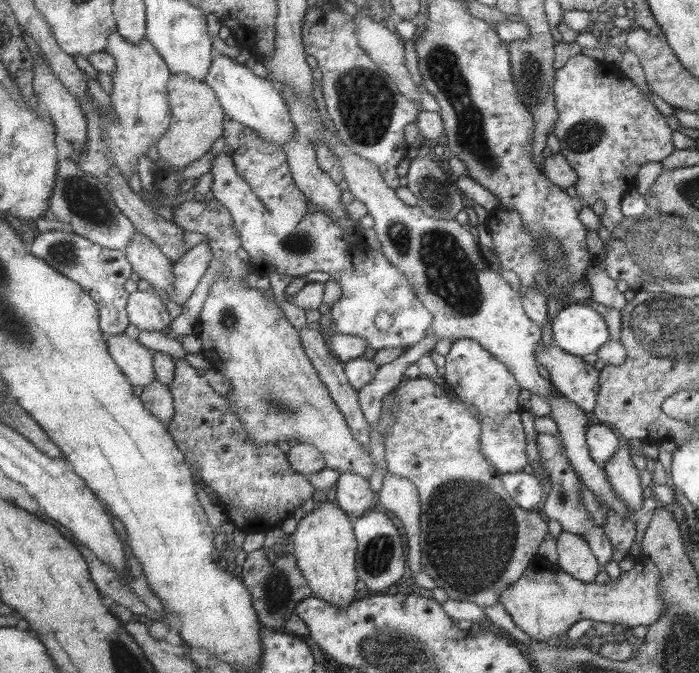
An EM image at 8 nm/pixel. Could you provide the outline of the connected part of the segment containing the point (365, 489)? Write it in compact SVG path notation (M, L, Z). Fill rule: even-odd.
M352 472L340 474L335 488L336 504L355 519L368 512L373 504L373 494L369 490L367 479L363 480L360 475Z

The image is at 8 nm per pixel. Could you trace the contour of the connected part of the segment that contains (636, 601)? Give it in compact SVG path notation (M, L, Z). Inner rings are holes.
M641 555L634 559L630 570L621 571L617 578L611 579L607 584L584 583L561 570L556 562L552 563L538 556L533 558L524 573L497 597L497 604L503 606L503 610L511 617L511 621L519 630L537 642L547 640L551 636L562 640L565 630L569 630L569 626L582 619L610 623L613 627L622 624L629 627L643 625L646 627L657 622L657 618L665 614L665 603L661 601L657 592L657 574L659 571L655 570L655 565L651 564L647 557Z

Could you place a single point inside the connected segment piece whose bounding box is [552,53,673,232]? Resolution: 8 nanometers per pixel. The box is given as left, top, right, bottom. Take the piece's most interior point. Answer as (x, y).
(606, 130)

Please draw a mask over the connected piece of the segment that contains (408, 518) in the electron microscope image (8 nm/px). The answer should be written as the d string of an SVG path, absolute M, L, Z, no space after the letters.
M385 472L382 480L382 487L377 492L379 507L395 514L395 518L401 522L407 536L407 558L409 570L411 573L422 570L422 562L420 561L420 499L416 491L416 486L413 486L409 479L401 476L395 476L390 472Z

